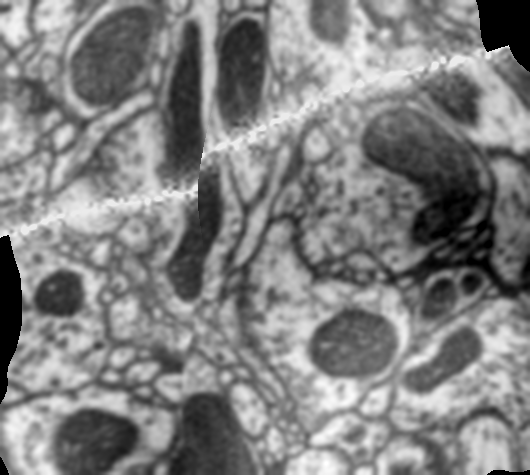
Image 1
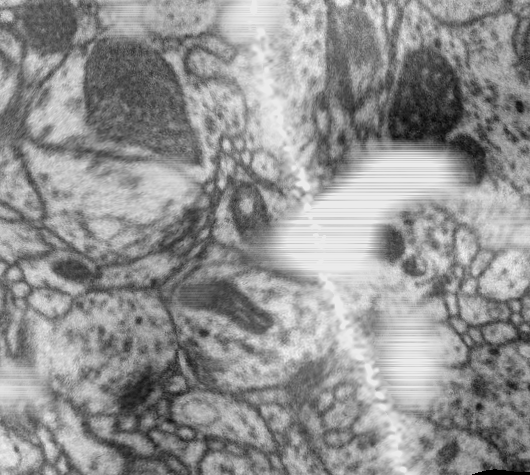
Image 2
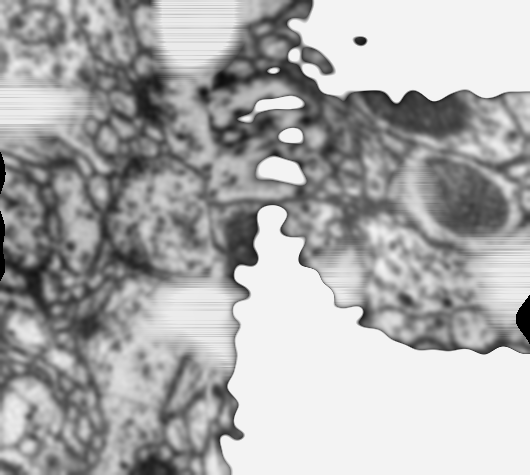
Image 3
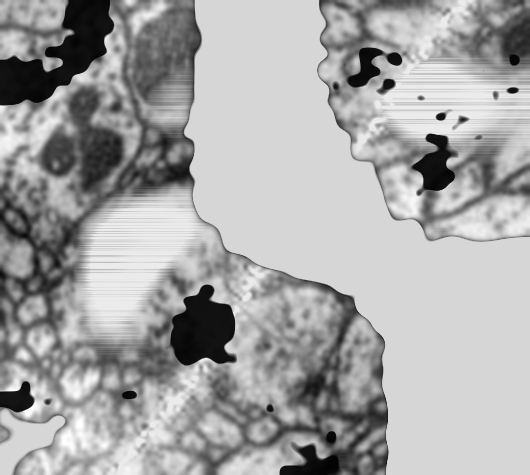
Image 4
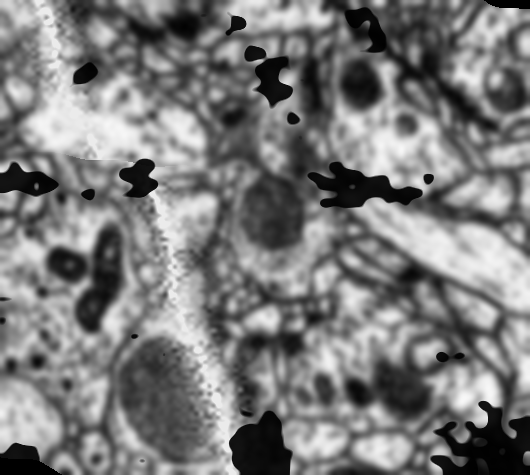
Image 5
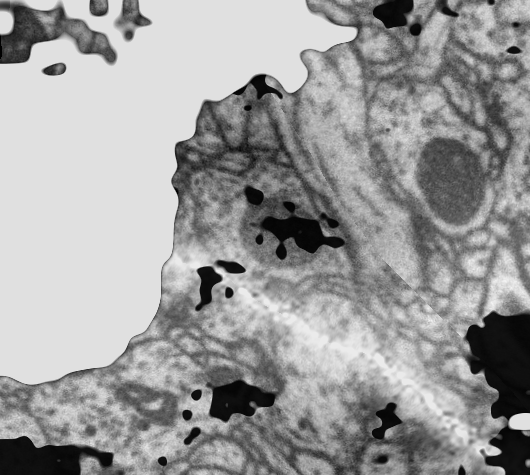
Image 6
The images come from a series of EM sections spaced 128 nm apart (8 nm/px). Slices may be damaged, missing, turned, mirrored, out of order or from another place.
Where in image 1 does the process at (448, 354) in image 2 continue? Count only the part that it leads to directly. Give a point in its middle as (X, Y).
(250, 406)

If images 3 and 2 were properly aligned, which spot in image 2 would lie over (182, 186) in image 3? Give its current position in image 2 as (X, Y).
(302, 305)

